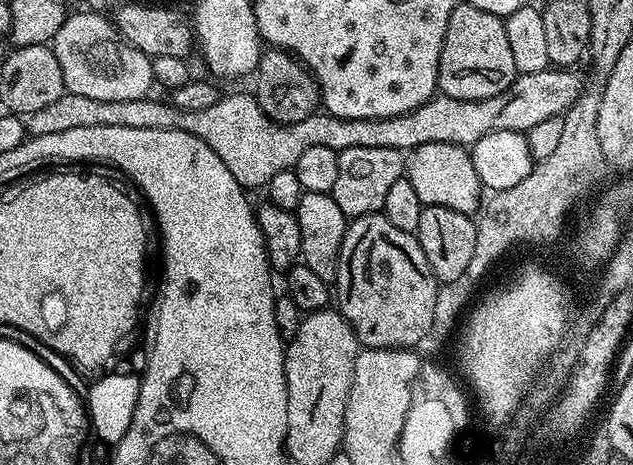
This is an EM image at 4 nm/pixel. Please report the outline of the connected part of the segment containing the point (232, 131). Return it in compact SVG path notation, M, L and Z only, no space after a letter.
M549 66L538 70L534 74L517 75L516 81L502 94L494 94L494 98L482 98L481 100L459 100L443 94L437 94L422 106L410 110L406 114L398 114L390 118L338 118L329 116L323 110L316 111L310 118L302 118L302 122L293 124L276 124L260 107L255 95L251 91L236 92L233 96L221 95L206 110L182 110L175 104L164 100L152 100L148 96L142 98L130 98L127 102L101 102L98 98L85 98L83 94L66 92L62 98L55 102L49 102L42 110L34 110L26 118L26 132L28 136L38 134L55 134L61 130L71 130L77 126L126 126L130 130L182 130L206 142L218 158L222 158L222 166L234 174L234 178L240 183L241 188L263 189L274 178L274 174L282 174L287 168L295 169L298 158L302 158L305 150L310 146L330 146L330 150L339 153L342 150L350 150L354 146L386 146L407 150L417 148L426 142L450 142L451 144L463 144L471 146L478 142L478 138L486 138L494 130L514 130L527 134L531 128L538 126L538 122L546 122L546 118L555 116L563 117L568 108L577 100L581 92L585 91L586 83L576 70L557 70Z

